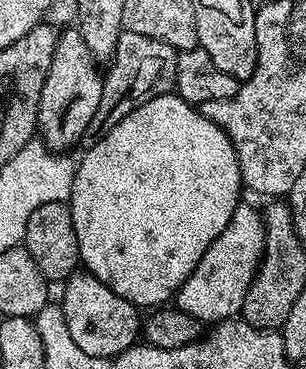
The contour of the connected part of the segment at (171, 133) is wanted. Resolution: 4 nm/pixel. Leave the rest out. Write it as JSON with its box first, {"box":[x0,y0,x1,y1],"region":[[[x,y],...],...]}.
{"box":[69,93,244,308],"region":[[[178,93],[162,94],[153,100],[143,102],[141,108],[129,112],[120,122],[113,127],[101,141],[86,147],[87,155],[77,162],[75,171],[75,183],[71,189],[69,205],[73,216],[73,226],[77,228],[77,244],[79,245],[79,257],[82,265],[96,278],[103,281],[110,290],[117,292],[125,300],[129,300],[134,306],[140,308],[159,308],[170,303],[179,289],[185,284],[185,280],[201,264],[201,256],[225,232],[233,212],[241,205],[239,190],[244,189],[243,174],[239,170],[239,156],[235,151],[235,145],[226,131],[221,129],[213,120],[209,120],[203,114],[202,109],[196,108],[192,103],[179,97]]]}

